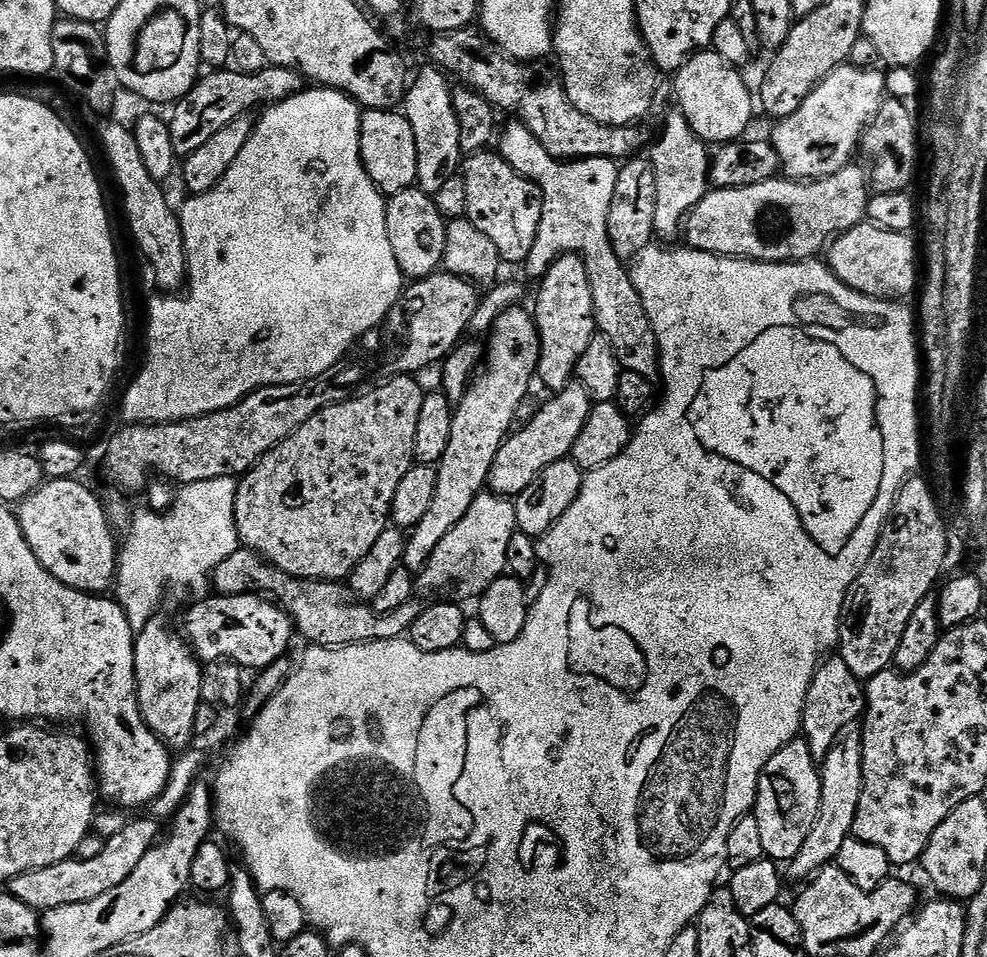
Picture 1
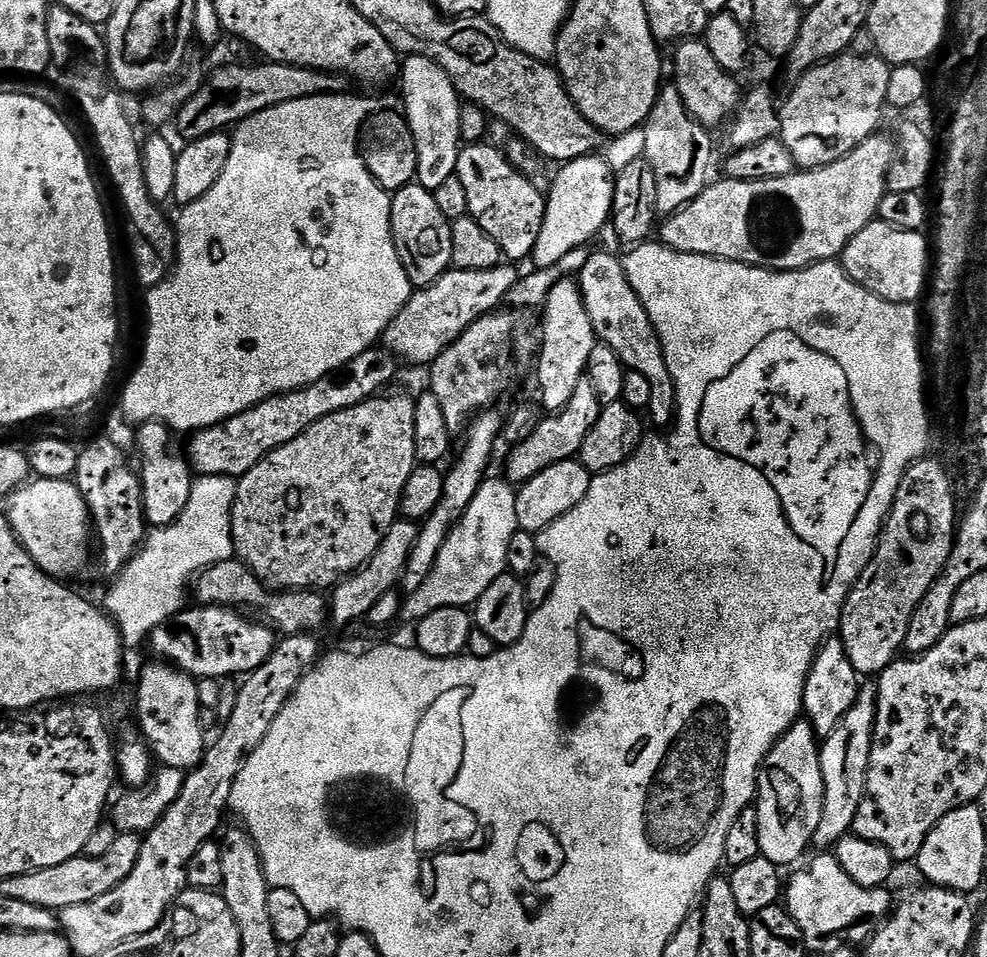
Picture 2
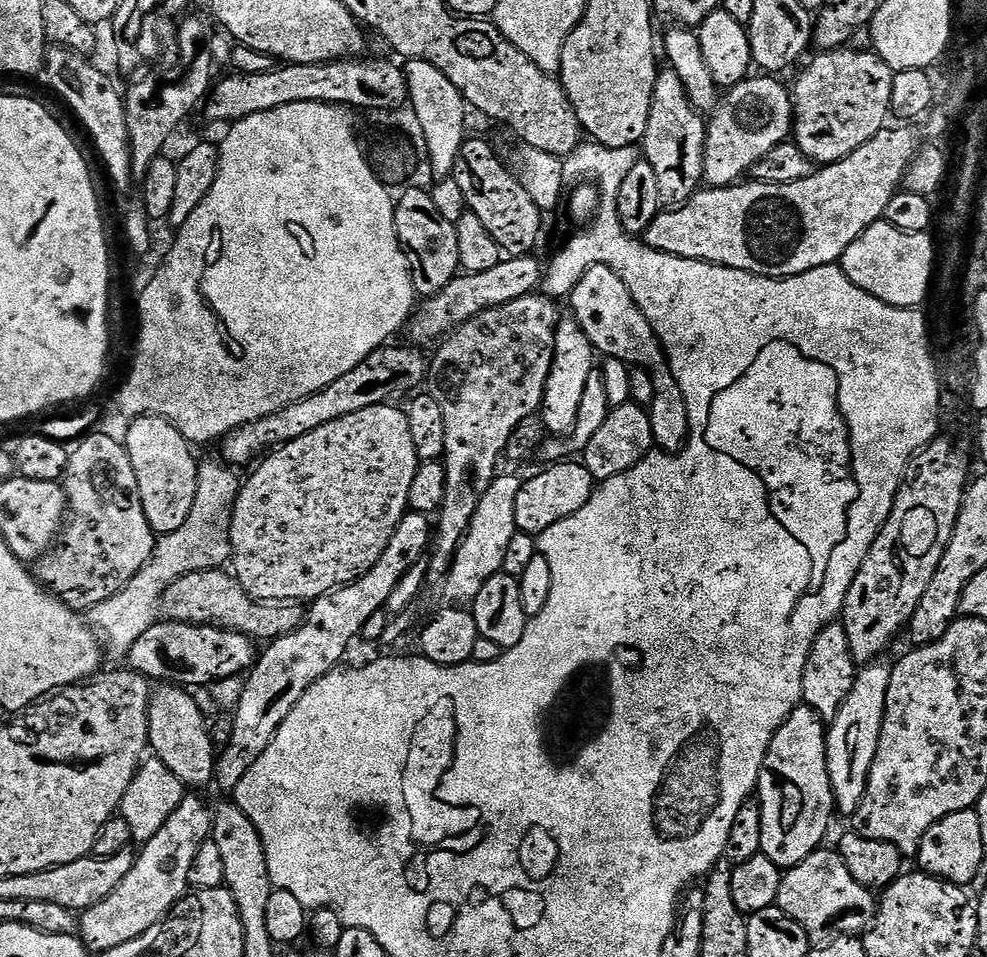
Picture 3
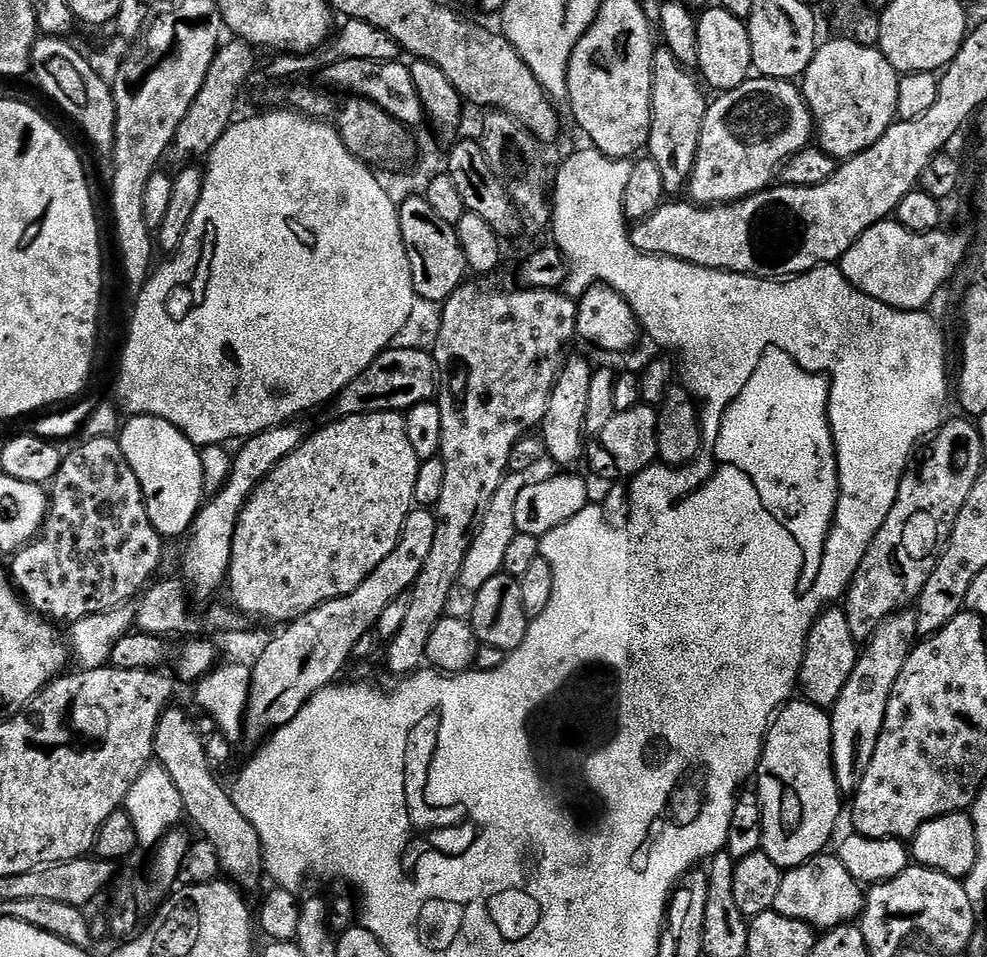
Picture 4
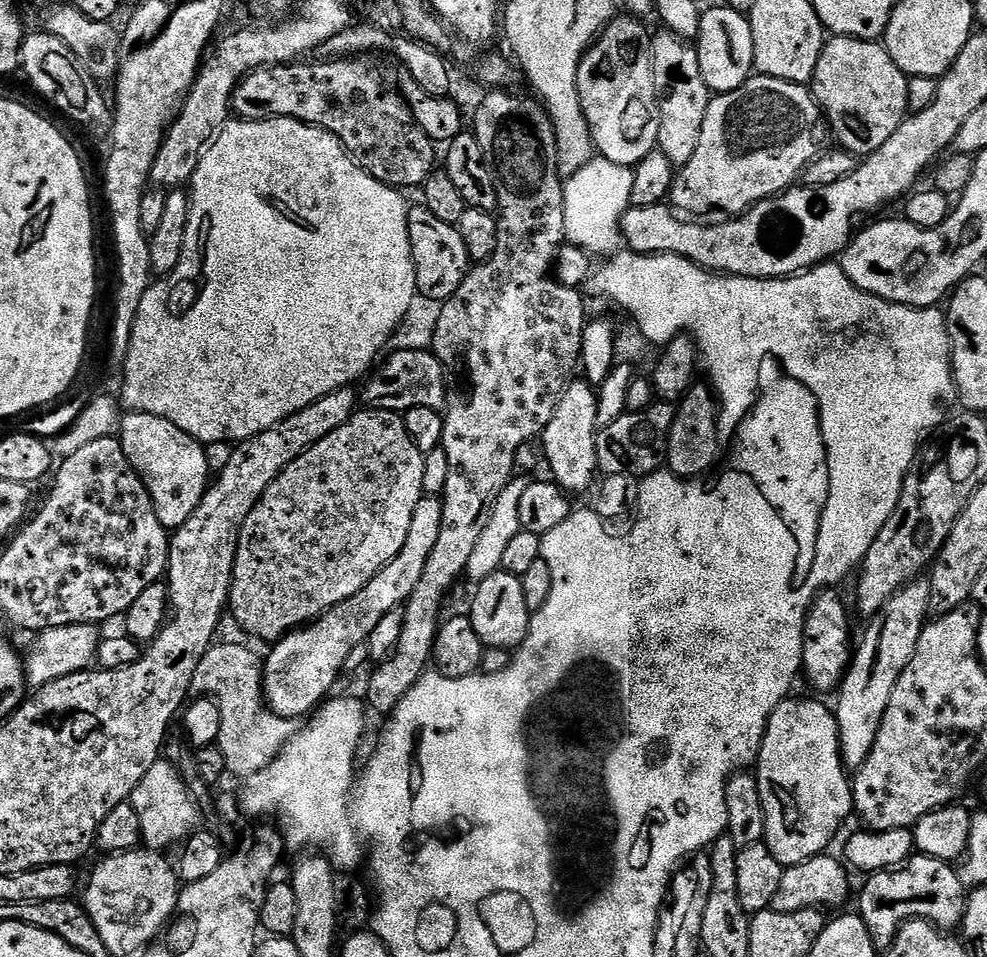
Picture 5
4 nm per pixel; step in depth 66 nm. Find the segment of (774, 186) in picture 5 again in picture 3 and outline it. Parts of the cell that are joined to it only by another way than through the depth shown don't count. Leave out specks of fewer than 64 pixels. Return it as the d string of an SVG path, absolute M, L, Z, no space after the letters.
M756 74L723 93L722 99L707 121L704 133L703 183L707 187L730 188L733 184L741 183L751 173L752 167L762 158L766 158L770 150L774 150L774 146L785 143L793 135L792 92L784 89L776 80L779 79L768 74Z

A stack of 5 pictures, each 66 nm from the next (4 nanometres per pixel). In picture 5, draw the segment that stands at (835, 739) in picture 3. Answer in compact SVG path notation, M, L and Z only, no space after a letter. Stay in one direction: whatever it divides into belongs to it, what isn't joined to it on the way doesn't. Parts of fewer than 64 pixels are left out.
M917 578L898 589L890 602L886 602L886 606L871 617L869 624L872 625L865 630L864 641L861 644L859 641L855 649L834 703L840 735L840 757L844 759L844 767L849 770L862 767L866 758L870 758L870 750L874 750L874 738L878 738L882 714L886 714L886 706L890 706L890 694L894 694L894 686L906 670L910 658L914 658L918 638L929 619L929 598L930 586L924 578Z

